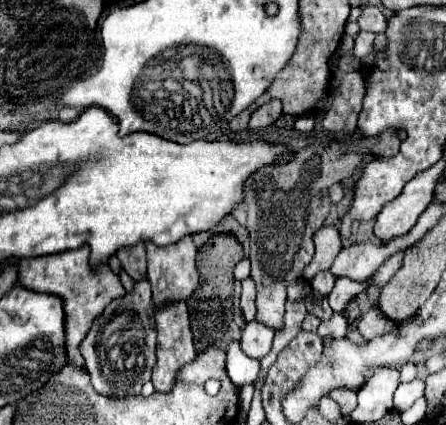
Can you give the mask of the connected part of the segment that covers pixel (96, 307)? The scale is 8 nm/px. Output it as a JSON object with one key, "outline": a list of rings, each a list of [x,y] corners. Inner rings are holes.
{"outline":[[[80,247],[72,251],[62,251],[56,255],[30,257],[30,259],[18,261],[18,281],[22,287],[30,291],[40,291],[40,293],[52,293],[64,301],[66,363],[72,367],[84,367],[84,357],[80,355],[80,343],[90,331],[94,319],[102,315],[102,311],[112,299],[118,299],[126,293],[120,279],[110,271],[108,265],[100,265],[96,271],[92,271],[88,265],[88,255],[90,255],[90,249]]]}

